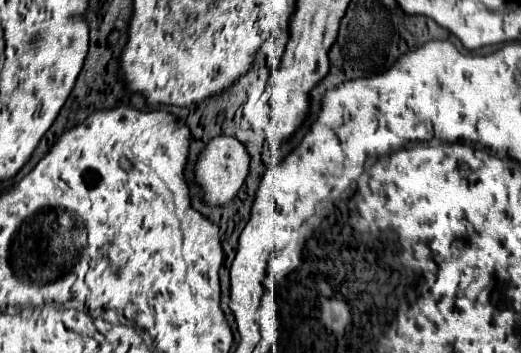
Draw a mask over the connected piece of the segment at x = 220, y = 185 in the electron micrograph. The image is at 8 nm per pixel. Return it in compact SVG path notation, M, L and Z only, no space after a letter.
M234 137L212 139L200 153L200 159L196 163L196 181L204 191L204 201L208 205L228 205L248 175L248 161L250 157L238 139Z

